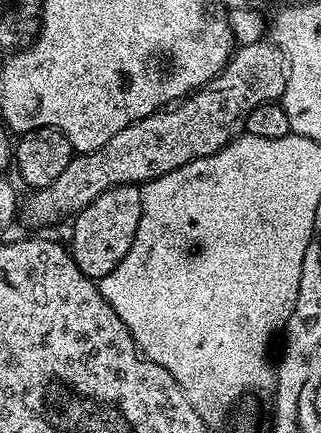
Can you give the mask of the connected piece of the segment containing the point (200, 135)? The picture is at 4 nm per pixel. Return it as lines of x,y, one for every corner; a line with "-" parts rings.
270,40
239,45
227,66
208,85
158,113
149,115
113,135
105,147
88,153
75,153
69,167
49,183
49,187
28,192
17,214
20,222
43,231
46,225
74,218
97,195
118,185
138,185
157,179
177,167
185,167
198,157
208,157
244,132
249,111
278,102
287,90
287,67
282,53

